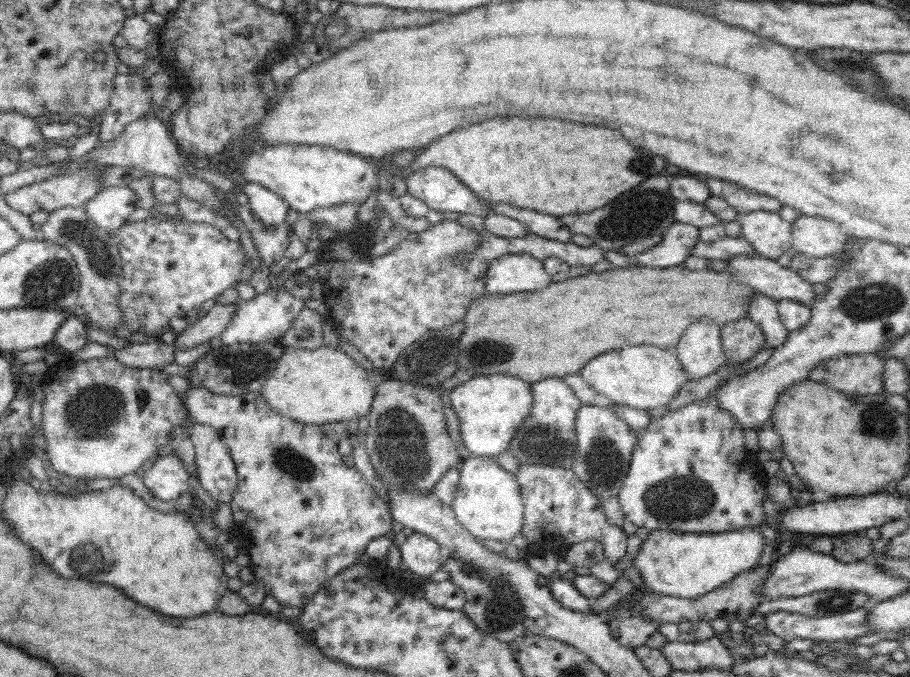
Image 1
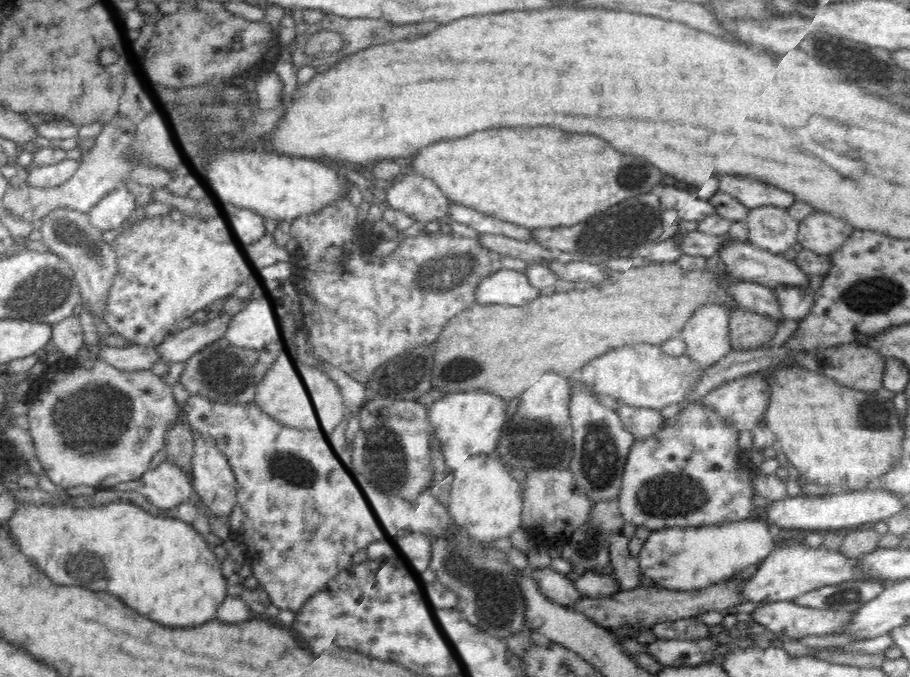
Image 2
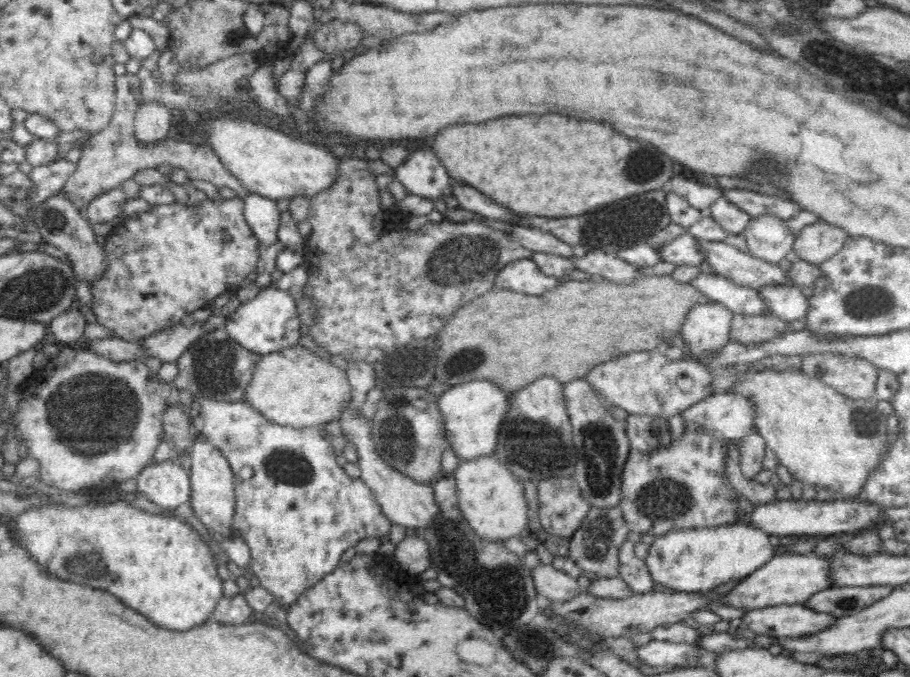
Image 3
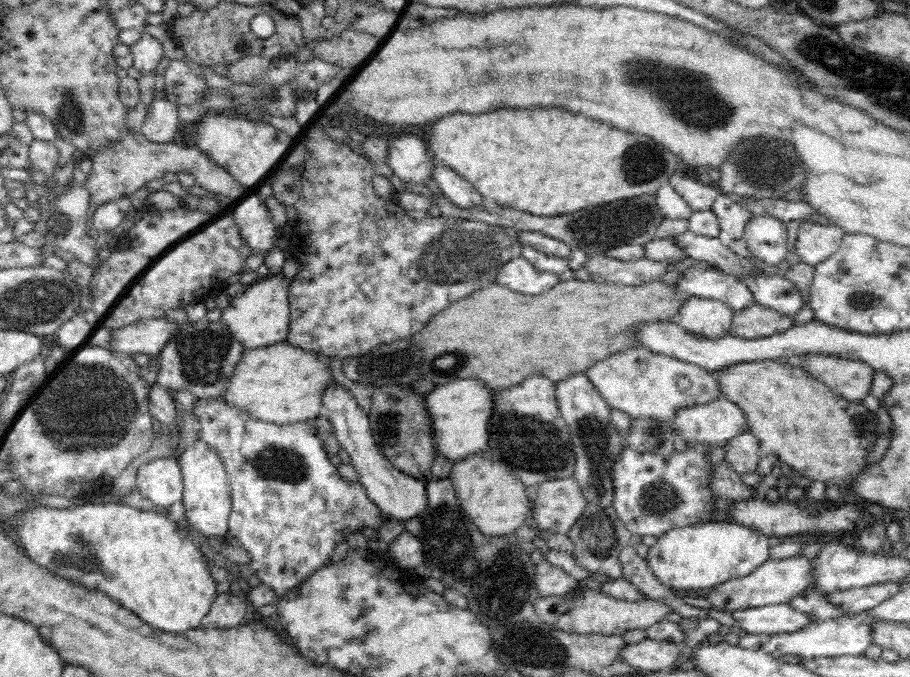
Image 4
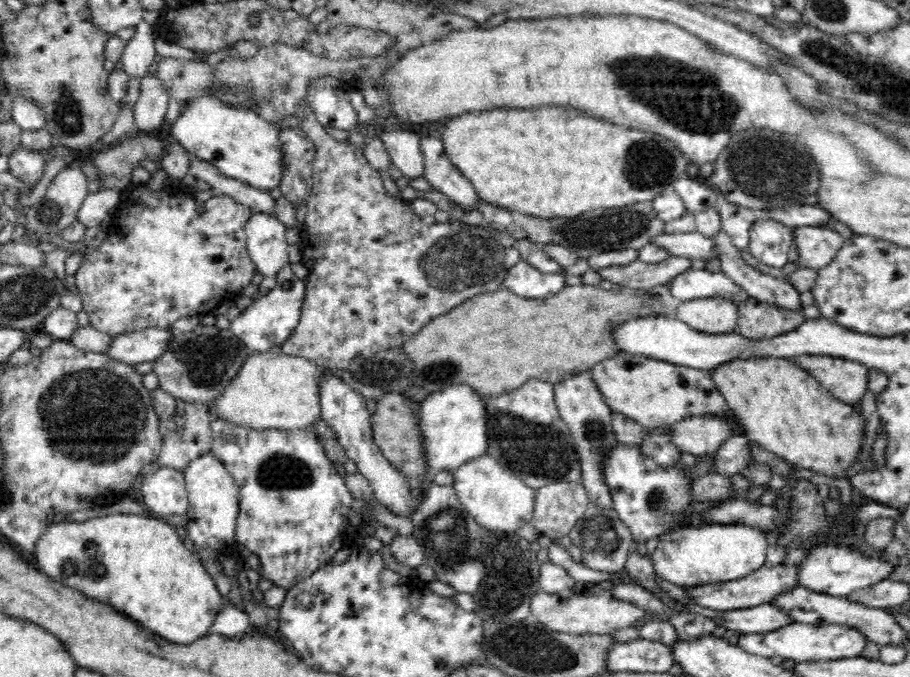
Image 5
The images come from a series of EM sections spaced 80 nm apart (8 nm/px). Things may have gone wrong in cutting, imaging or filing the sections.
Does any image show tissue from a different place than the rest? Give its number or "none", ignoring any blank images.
none

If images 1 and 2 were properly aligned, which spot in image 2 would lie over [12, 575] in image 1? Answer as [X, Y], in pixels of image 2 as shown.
[10, 581]

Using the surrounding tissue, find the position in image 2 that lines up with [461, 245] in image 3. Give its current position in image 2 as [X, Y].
[445, 259]

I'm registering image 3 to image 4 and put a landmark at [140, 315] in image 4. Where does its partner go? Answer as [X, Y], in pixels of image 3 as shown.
[150, 324]

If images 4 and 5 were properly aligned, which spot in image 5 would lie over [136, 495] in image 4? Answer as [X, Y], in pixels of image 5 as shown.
[143, 501]

